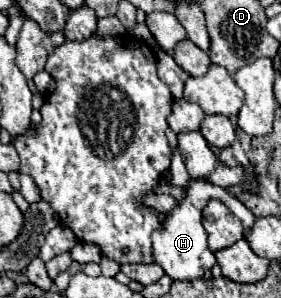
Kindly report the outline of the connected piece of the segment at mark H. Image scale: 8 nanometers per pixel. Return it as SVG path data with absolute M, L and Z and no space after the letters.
M191 180L187 186L187 194L181 202L177 202L175 210L167 214L163 228L153 232L153 256L155 262L165 270L167 276L173 280L199 280L207 270L213 268L215 264L215 254L207 246L207 232L201 224L201 212L211 198L221 198L223 202L231 204L231 198L223 188L215 188L213 184L207 184L205 180Z

